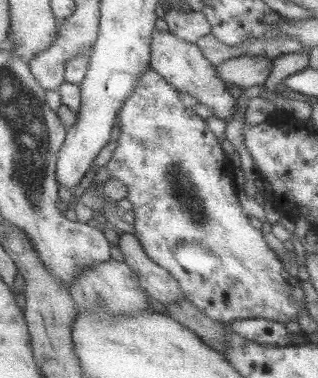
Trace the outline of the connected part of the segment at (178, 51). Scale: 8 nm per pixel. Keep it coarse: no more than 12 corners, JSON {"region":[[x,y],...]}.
{"region":[[154,29],[151,67],[228,123],[234,96],[198,43]]}

